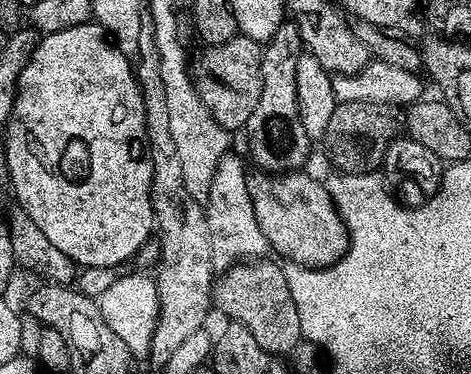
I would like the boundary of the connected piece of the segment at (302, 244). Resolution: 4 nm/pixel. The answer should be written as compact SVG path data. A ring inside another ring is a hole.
M260 169L254 170L252 174L248 176L249 195L251 199L251 205L254 207L255 221L258 222L259 228L263 231L263 236L269 243L270 248L274 252L276 250L285 259L290 259L290 264L298 267L331 267L333 264L338 263L341 258L344 257L346 251L349 249L349 231L345 228L345 223L341 220L341 214L338 213L336 205L333 204L333 198L329 196L328 186L324 182L320 183L317 179L312 179L309 175L301 175L300 170L290 171L288 173L266 173Z

